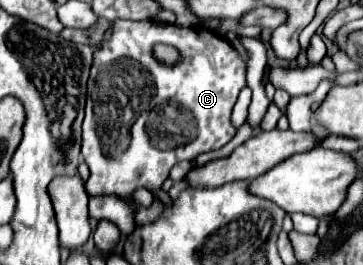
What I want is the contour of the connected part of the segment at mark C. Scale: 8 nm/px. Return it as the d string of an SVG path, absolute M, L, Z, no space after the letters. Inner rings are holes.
M116 20L112 38L94 52L88 80L82 156L90 170L85 184L89 196L112 194L134 206L134 226L158 220L160 212L164 212L162 200L156 198L150 208L142 208L132 202L132 194L138 188L160 192L176 162L228 144L236 134L230 124L230 114L242 88L246 88L242 56L226 38L220 38L208 28L184 28L156 20ZM158 42L176 46L182 62L176 66L156 64L152 46ZM156 110L160 110L160 120L158 114L154 114ZM158 122L158 134L162 136L156 136L160 140L154 142L148 128L158 126Z

